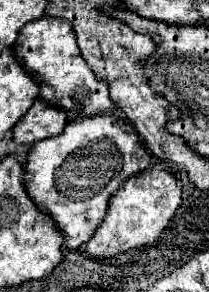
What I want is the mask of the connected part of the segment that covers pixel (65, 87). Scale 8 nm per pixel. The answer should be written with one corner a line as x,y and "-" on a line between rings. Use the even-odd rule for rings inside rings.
42,16
38,20
28,22
18,38
16,44
16,58
36,76
40,86
40,98
62,108
66,112
74,110
74,116
92,116
116,110
118,106
110,98
108,84
98,80
92,68
80,54
76,44
76,32
64,18
50,18

